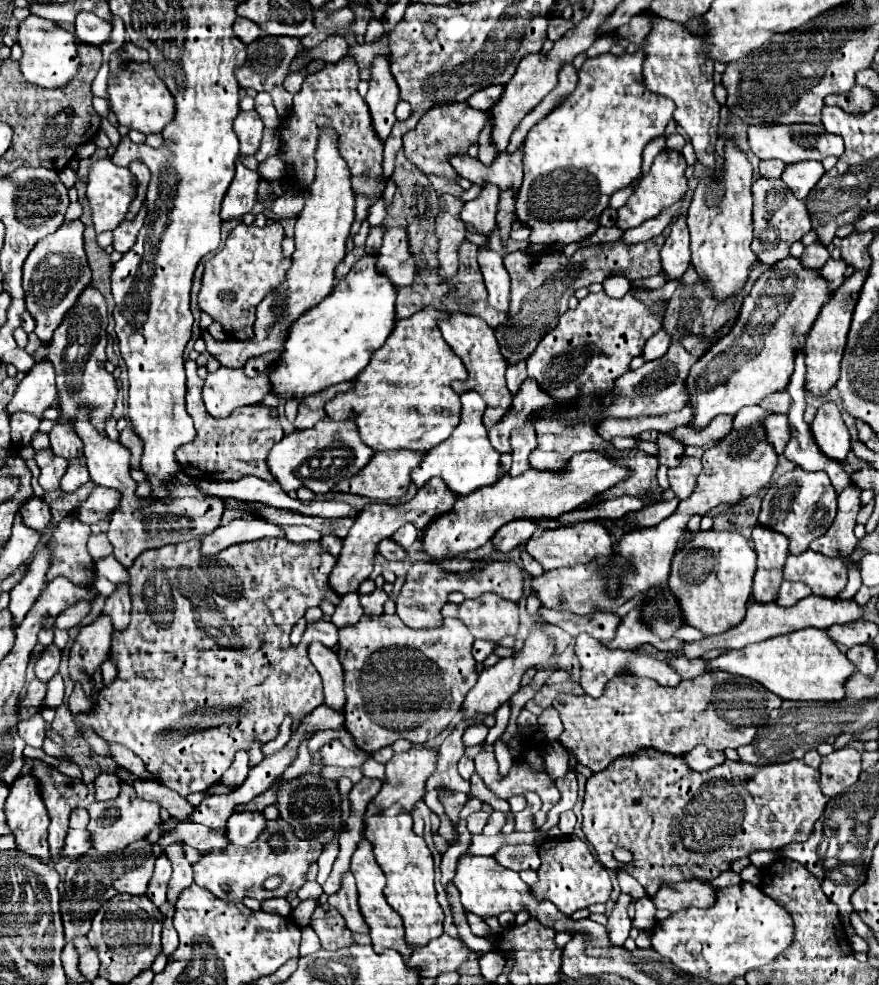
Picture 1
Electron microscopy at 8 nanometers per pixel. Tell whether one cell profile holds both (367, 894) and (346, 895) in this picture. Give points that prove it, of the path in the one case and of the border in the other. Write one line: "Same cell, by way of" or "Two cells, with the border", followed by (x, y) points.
Two cells, with the border (350, 870), (354, 874), (357, 885), (360, 913), (369, 927), (368, 935)

